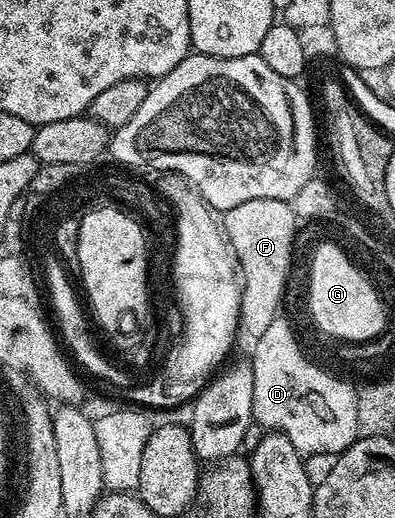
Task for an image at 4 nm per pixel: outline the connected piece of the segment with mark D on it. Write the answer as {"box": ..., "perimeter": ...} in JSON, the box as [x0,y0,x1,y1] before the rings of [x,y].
{"box":[251,318,359,458],"perimeter":[[[276,318],[271,322],[271,326],[264,331],[263,336],[259,338],[257,347],[251,355],[251,363],[253,366],[253,377],[255,378],[255,394],[253,395],[253,418],[258,425],[262,424],[262,429],[276,430],[282,432],[287,438],[291,438],[291,442],[295,446],[295,450],[301,453],[306,458],[312,458],[312,456],[325,456],[329,455],[329,458],[336,457],[338,454],[347,451],[354,442],[359,438],[357,432],[356,421],[354,419],[354,399],[353,392],[350,391],[345,384],[337,383],[337,380],[326,379],[321,372],[318,372],[316,368],[310,367],[310,364],[306,364],[305,360],[301,359],[301,355],[298,355],[297,348],[293,345],[293,338],[290,336],[289,331],[294,328],[294,325],[290,321],[285,321],[283,318]]]}

